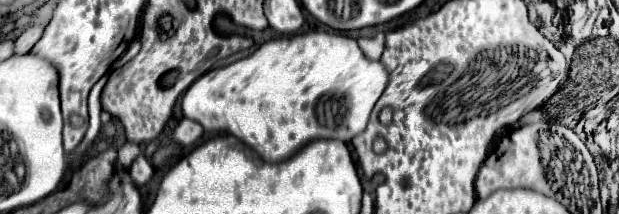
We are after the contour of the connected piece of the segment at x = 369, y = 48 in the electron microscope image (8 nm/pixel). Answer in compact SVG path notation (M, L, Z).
M378 33L374 39L362 37L362 39L358 39L358 43L360 43L360 49L364 51L364 55L366 55L368 59L372 59L372 61L378 61L378 59L380 59L382 49L384 49L384 37L382 37L380 33Z

